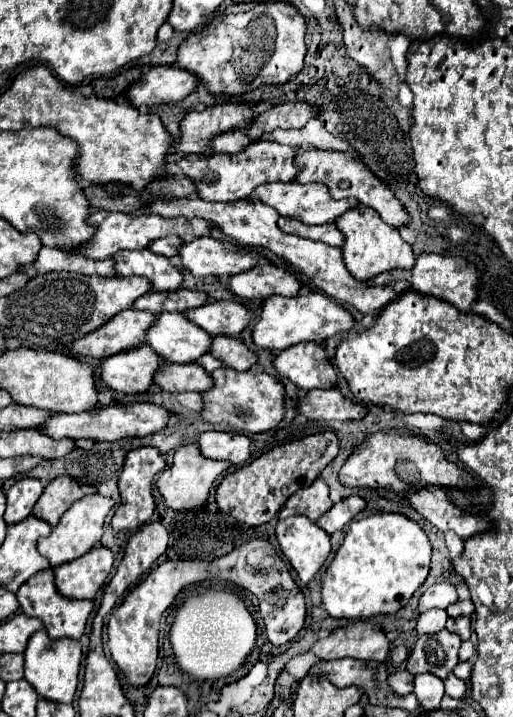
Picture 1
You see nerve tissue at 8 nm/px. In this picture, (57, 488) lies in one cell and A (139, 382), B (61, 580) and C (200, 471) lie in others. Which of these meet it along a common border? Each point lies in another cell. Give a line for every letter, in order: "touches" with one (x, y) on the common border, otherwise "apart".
A: apart
B: apart
C: apart

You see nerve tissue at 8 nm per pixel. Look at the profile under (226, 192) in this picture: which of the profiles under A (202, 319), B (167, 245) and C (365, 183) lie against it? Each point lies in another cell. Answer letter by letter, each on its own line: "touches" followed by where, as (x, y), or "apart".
A: apart
B: apart
C: touches (294, 164)

